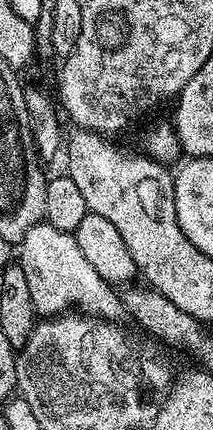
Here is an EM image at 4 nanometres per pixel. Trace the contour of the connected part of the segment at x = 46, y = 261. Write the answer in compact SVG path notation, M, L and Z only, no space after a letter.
M47 223L36 224L27 230L27 234L21 239L19 245L21 257L19 263L23 274L27 274L27 287L31 290L31 302L35 302L35 310L42 317L52 318L62 315L70 310L80 310L90 316L100 316L102 320L120 321L123 316L123 305L118 289L107 281L87 262L83 250L79 250L79 242L76 235L63 230L55 230L55 226Z

